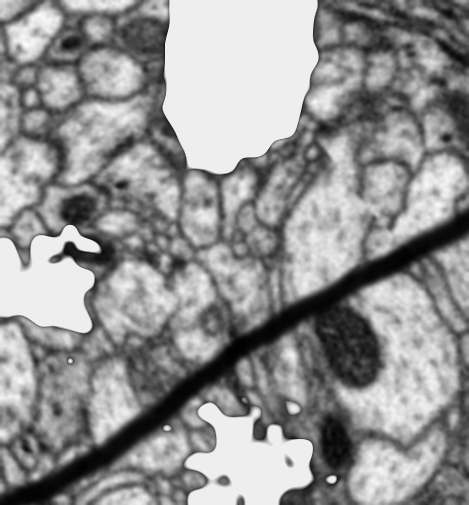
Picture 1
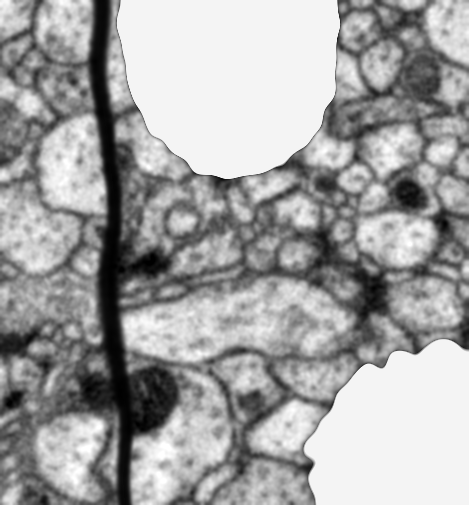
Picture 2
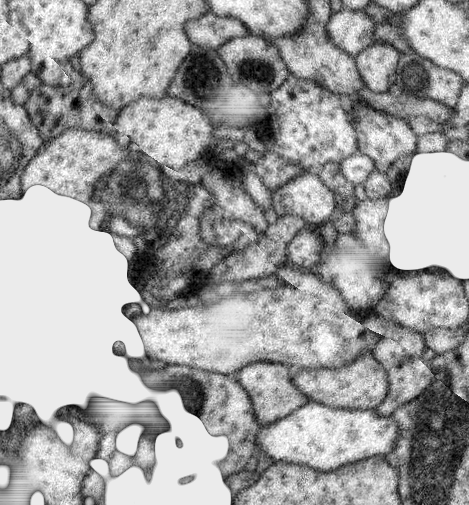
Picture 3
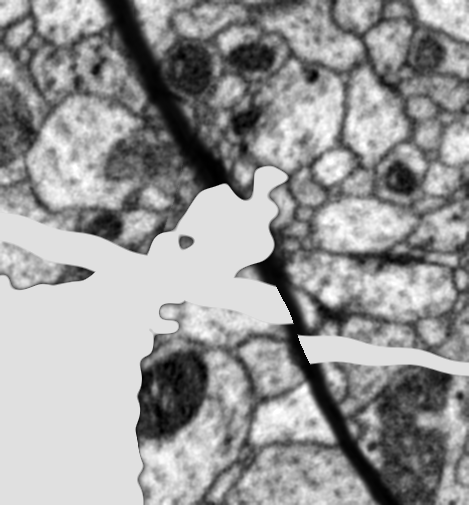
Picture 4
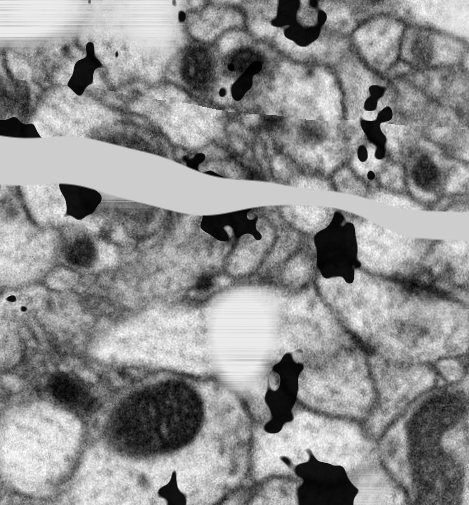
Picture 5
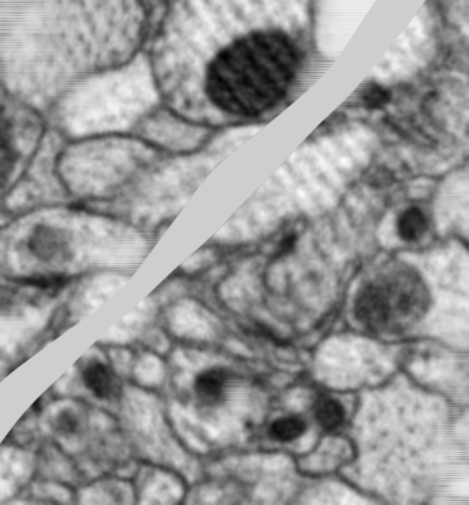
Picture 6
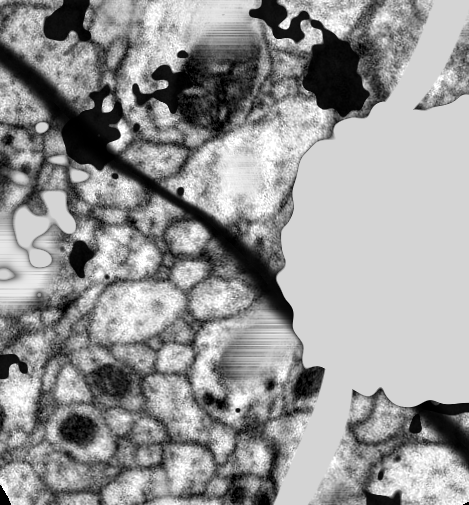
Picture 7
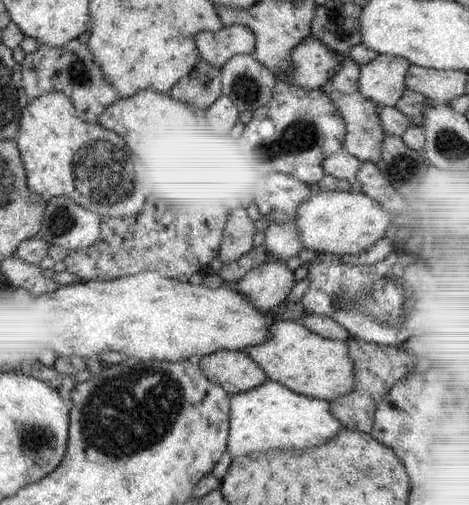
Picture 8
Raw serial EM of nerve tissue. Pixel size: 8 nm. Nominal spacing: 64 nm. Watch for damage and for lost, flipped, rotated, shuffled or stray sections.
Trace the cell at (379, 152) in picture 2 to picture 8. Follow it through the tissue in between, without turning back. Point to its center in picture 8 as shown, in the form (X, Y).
(363, 141)

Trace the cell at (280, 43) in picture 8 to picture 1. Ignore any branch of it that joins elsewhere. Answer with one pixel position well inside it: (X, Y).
(96, 129)

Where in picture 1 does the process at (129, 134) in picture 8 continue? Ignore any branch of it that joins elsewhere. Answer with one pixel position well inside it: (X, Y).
(139, 297)

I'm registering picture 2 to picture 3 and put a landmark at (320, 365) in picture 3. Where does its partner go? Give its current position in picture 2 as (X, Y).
(292, 353)

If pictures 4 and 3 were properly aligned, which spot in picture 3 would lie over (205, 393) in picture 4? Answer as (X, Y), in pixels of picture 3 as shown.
(205, 407)

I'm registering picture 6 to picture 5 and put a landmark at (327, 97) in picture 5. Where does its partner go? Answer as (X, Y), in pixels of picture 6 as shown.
(187, 427)

